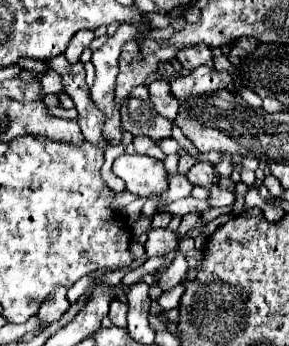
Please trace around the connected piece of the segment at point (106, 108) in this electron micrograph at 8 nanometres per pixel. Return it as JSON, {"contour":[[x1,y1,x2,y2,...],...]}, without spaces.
{"contour":[[120,26,118,32,108,38,108,42,94,52,92,64,96,68,94,86,90,88,90,100,98,106,98,110,104,114,104,140,106,142,120,142,122,140,122,128,120,128,120,112,114,104,114,86,118,76,118,56,122,46,128,40,134,40,136,34,132,34,132,26]]}

